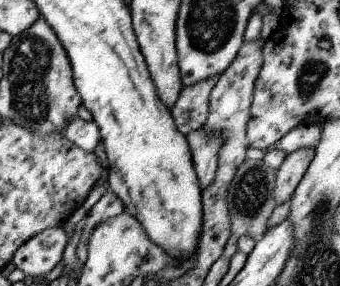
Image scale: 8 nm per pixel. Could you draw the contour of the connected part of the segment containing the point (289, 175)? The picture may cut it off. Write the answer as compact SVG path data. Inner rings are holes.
M299 149L288 153L283 164L276 171L274 201L282 205L290 200L303 178L309 163L313 160L315 149Z

